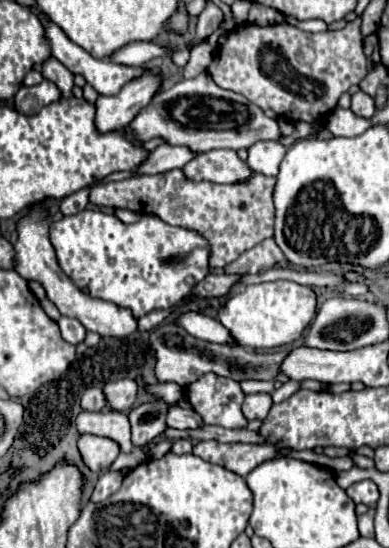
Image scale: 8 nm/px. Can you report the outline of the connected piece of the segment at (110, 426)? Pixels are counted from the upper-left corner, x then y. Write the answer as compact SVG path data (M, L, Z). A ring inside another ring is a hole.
M103 409L97 413L83 411L77 417L77 429L79 433L91 433L91 435L109 437L117 441L123 453L129 453L133 449L131 425L129 425L127 413L121 413L115 409Z

